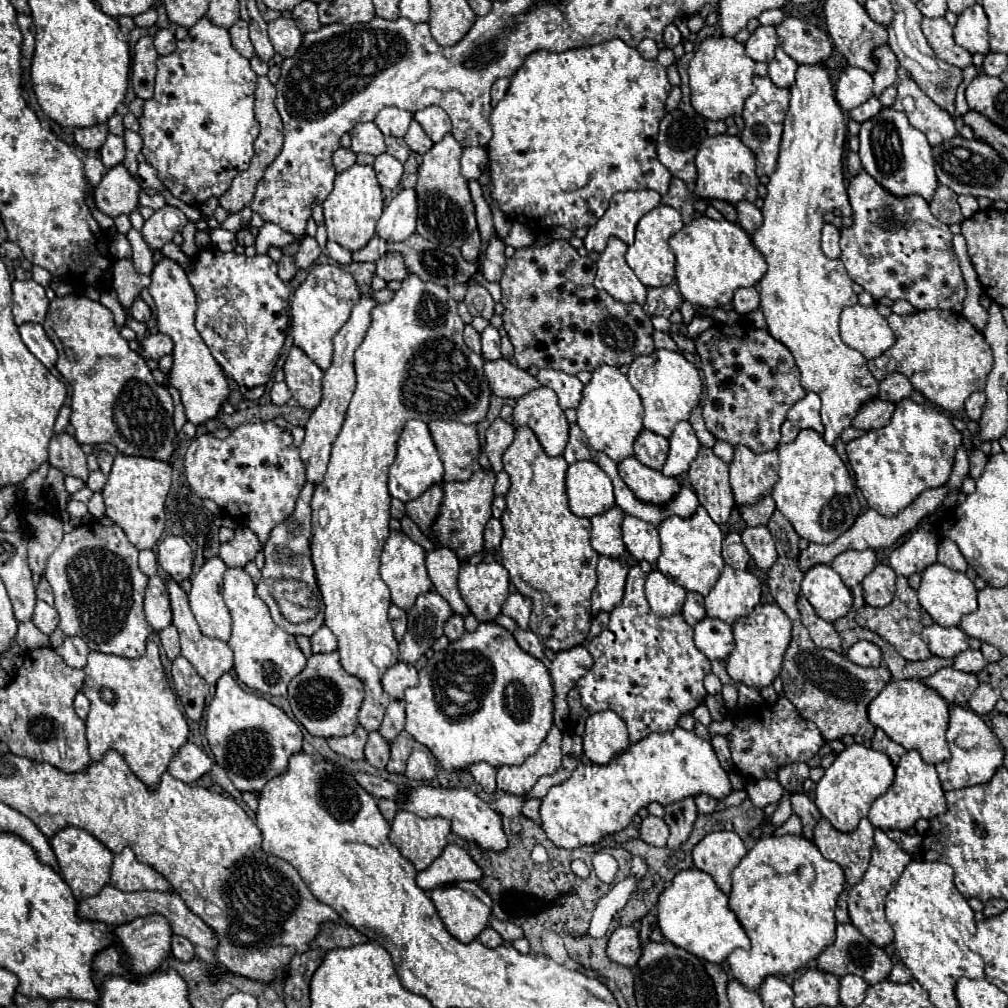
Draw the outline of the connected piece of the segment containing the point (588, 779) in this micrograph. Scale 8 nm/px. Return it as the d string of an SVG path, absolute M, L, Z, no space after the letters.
M677 727L631 743L609 765L579 763L567 781L553 785L541 799L541 825L547 839L557 847L575 849L595 845L603 835L623 831L633 815L651 801L669 805L701 793L713 799L727 797L731 793L729 777L721 769L709 741Z

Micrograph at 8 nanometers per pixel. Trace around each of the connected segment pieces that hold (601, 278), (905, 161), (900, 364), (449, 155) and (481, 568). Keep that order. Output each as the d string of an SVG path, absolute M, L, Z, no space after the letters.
M611 237L607 249L601 253L597 261L595 287L607 291L621 303L645 303L647 287L627 265L625 253L627 245L621 239Z
M883 107L877 117L871 117L865 123L861 123L859 141L861 141L859 157L861 157L863 169L877 183L881 183L885 189L889 189L895 195L905 197L915 193L931 201L937 187L931 145L927 143L927 137L921 131L909 125L909 119L905 117L905 113L895 111L891 107Z
M917 311L913 315L893 313L887 321L897 341L881 357L869 361L869 371L875 379L881 381L893 371L903 373L933 405L951 413L963 407L969 393L983 391L993 367L993 355L985 337L975 331L963 315L949 311Z
M447 133L439 143L435 143L425 155L423 163L417 171L417 205L419 205L419 219L417 219L417 233L425 237L427 241L449 245L449 247L461 247L469 233L477 229L475 221L475 205L469 195L467 181L461 175L459 159L461 159L463 147L459 141Z
M497 561L477 565L463 563L457 585L469 613L475 615L479 623L495 621L509 595L509 573Z

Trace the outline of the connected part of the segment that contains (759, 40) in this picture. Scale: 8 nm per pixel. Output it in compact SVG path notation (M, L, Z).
M759 25L749 41L745 43L745 51L753 61L763 61L769 63L775 57L775 47L777 47L777 33L775 27L771 25Z

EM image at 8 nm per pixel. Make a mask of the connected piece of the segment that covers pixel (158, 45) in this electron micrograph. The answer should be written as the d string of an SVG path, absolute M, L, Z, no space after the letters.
M159 29L155 33L155 49L159 55L169 55L175 51L175 35L173 29Z

